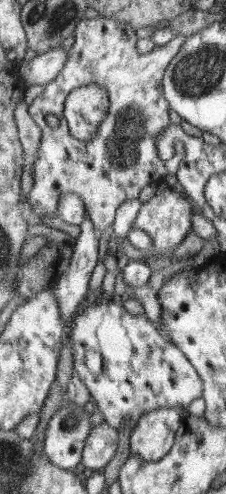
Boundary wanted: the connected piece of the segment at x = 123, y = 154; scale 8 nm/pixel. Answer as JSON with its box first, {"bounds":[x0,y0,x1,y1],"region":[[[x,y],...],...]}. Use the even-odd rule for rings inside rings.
{"bounds":[28,16,188,234],"region":[[[101,16],[81,20],[73,39],[65,67],[28,107],[31,118],[42,133],[37,160],[32,166],[34,184],[29,200],[33,204],[33,217],[38,222],[45,216],[58,215],[61,196],[75,192],[85,201],[86,212],[89,212],[96,233],[100,234],[114,226],[117,210],[123,202],[139,198],[145,186],[158,185],[164,176],[171,174],[171,168],[175,168],[171,162],[161,158],[157,147],[158,137],[171,126],[170,104],[165,98],[163,77],[188,38],[176,36],[165,45],[156,46],[152,52],[141,54],[135,46],[138,40],[129,34],[123,56],[121,21]],[[89,84],[108,89],[111,105],[94,138],[84,141],[70,131],[64,107],[73,90]],[[47,114],[59,119],[58,128],[47,124]]]}

